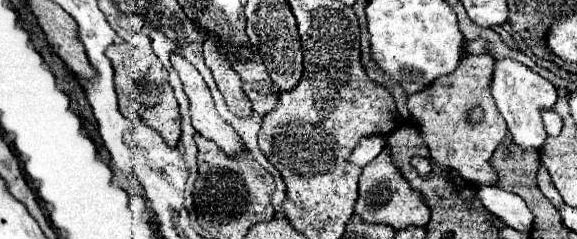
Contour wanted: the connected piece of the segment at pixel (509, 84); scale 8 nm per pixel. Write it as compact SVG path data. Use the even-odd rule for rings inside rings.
M501 58L495 60L493 66L493 80L491 80L491 94L495 100L497 110L505 118L509 132L513 134L513 142L521 150L541 150L541 146L547 140L547 132L543 130L541 122L541 112L549 110L557 102L557 90L555 86L527 68L525 64L511 60L511 58Z

